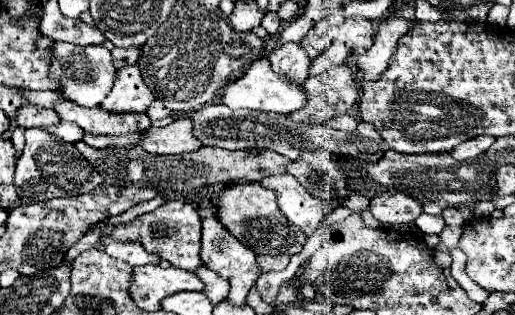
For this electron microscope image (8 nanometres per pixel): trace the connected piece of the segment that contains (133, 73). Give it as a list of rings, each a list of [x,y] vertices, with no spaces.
[[[126,66],[116,72],[112,92],[100,104],[102,110],[124,114],[124,112],[146,112],[154,102],[154,94],[142,80],[138,66]]]

